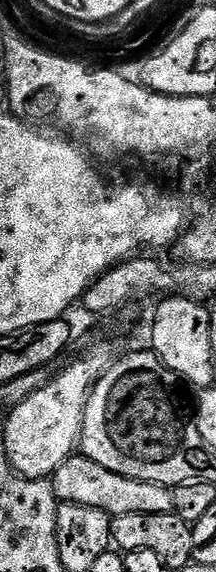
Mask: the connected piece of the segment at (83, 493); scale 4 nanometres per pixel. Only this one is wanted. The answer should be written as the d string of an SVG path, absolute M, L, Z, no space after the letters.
M81 454L71 456L64 462L64 466L57 468L52 483L54 493L61 503L92 506L96 510L104 510L112 518L120 514L160 514L174 511L174 493L163 484L140 482L124 478L120 474L112 474L112 470L104 470L104 466Z

